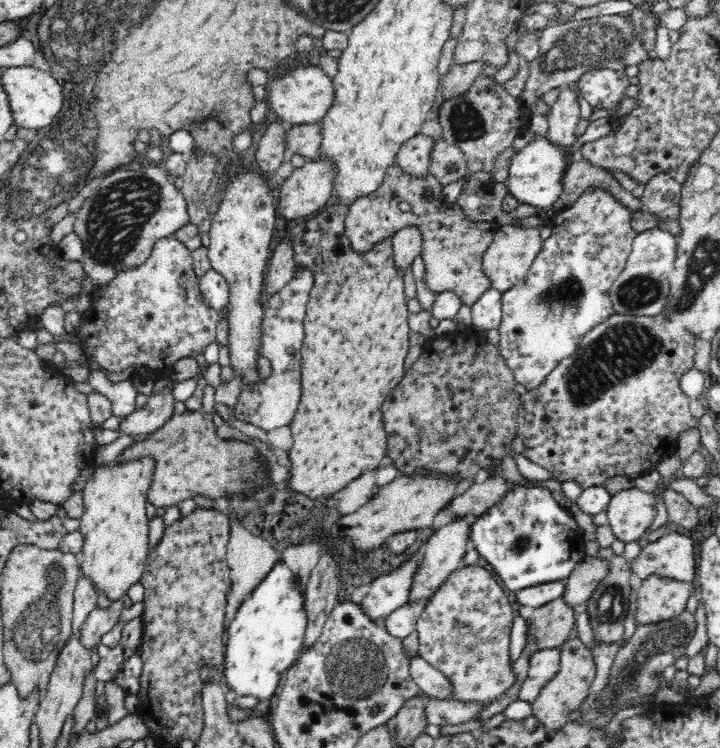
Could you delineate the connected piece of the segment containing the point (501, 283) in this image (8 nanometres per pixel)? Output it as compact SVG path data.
M502 224L494 236L490 246L486 248L482 256L482 267L490 286L501 293L510 290L526 278L534 258L538 256L542 248L542 238L540 238L541 227L524 228L518 225Z

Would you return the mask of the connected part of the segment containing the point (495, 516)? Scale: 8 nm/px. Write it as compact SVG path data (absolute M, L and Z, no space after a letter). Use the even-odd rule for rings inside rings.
M514 486L514 490L506 492L504 498L478 516L470 532L475 550L512 591L564 581L586 556L585 540L572 513L542 486Z

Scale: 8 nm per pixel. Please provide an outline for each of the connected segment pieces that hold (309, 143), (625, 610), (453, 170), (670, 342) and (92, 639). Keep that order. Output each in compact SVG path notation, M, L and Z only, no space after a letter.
M320 123L310 125L291 125L288 128L284 156L289 160L293 154L300 154L307 160L318 159L318 150L323 135Z
M599 547L599 552L600 557L606 558L609 563L609 574L587 601L586 611L589 615L594 640L604 642L604 644L612 644L612 642L622 642L622 638L624 638L624 623L630 614L630 591L632 590L630 576L632 571L627 560L622 556L616 556L610 547Z
M441 138L436 140L432 147L429 174L434 175L442 185L460 180L468 175L464 153L456 145Z
M628 314L610 315L608 320L594 326L589 334L586 334L580 343L577 350L569 357L563 358L551 370L540 386L527 390L526 393L519 395L521 405L519 406L517 419L518 433L522 436L524 450L523 455L546 468L548 472L552 472L554 478L559 481L566 482L567 480L575 480L580 484L582 490L586 487L603 485L605 480L614 476L636 477L640 473L645 472L648 468L654 468L662 459L669 457L676 452L679 444L680 434L684 430L698 427L698 419L694 418L690 411L691 397L686 396L680 388L680 375L689 368L694 366L694 343L695 336L690 332L673 332L668 329L670 319L666 315L653 316L638 316Z
M123 600L114 601L108 608L96 607L89 615L82 626L80 626L80 637L78 641L92 650L100 646L102 636L112 630L112 627L119 621L121 611L124 608Z

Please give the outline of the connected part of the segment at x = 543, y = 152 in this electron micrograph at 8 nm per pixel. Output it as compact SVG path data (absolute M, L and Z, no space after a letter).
M537 136L532 142L528 143L522 150L519 150L510 163L510 174L506 182L508 194L512 194L519 204L538 206L552 211L552 206L563 193L564 184L562 179L566 175L566 168L571 162L566 161L564 149L554 143L549 142L548 138Z

